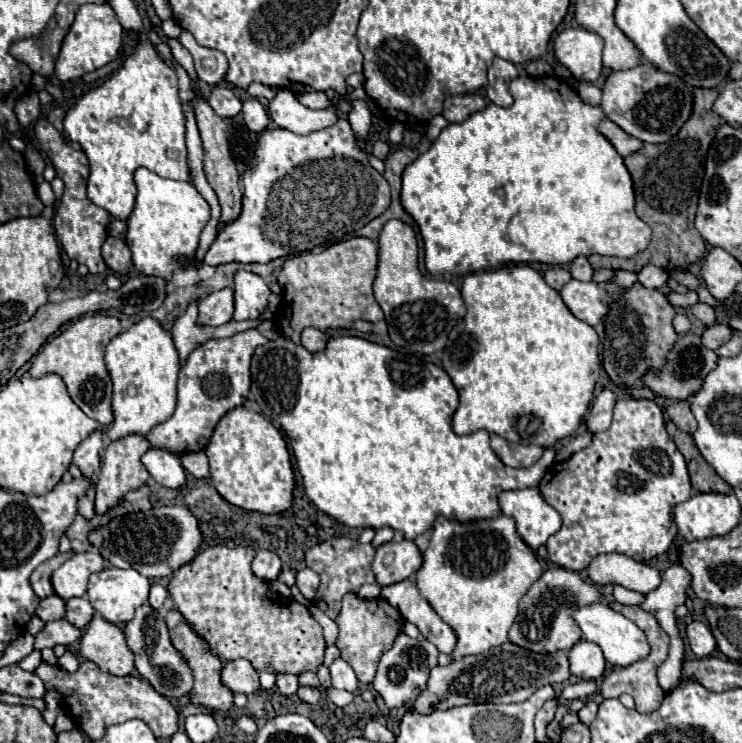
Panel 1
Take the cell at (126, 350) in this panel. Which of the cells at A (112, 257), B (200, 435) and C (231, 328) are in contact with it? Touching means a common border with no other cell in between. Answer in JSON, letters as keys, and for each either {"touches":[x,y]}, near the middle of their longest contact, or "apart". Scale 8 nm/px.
{"A":"apart","B":{"touches":[175,404]},"C":{"touches":[175,347]}}

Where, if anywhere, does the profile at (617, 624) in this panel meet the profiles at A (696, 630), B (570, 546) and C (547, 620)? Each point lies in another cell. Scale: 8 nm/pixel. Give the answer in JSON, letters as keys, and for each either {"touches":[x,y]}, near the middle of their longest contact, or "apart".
{"A":"apart","B":"apart","C":{"touches":[575,611]}}

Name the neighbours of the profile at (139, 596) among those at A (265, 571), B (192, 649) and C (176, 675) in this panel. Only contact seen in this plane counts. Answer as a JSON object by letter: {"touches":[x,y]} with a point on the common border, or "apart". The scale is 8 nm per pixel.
{"A":"apart","B":"apart","C":{"touches":[134,613]}}

